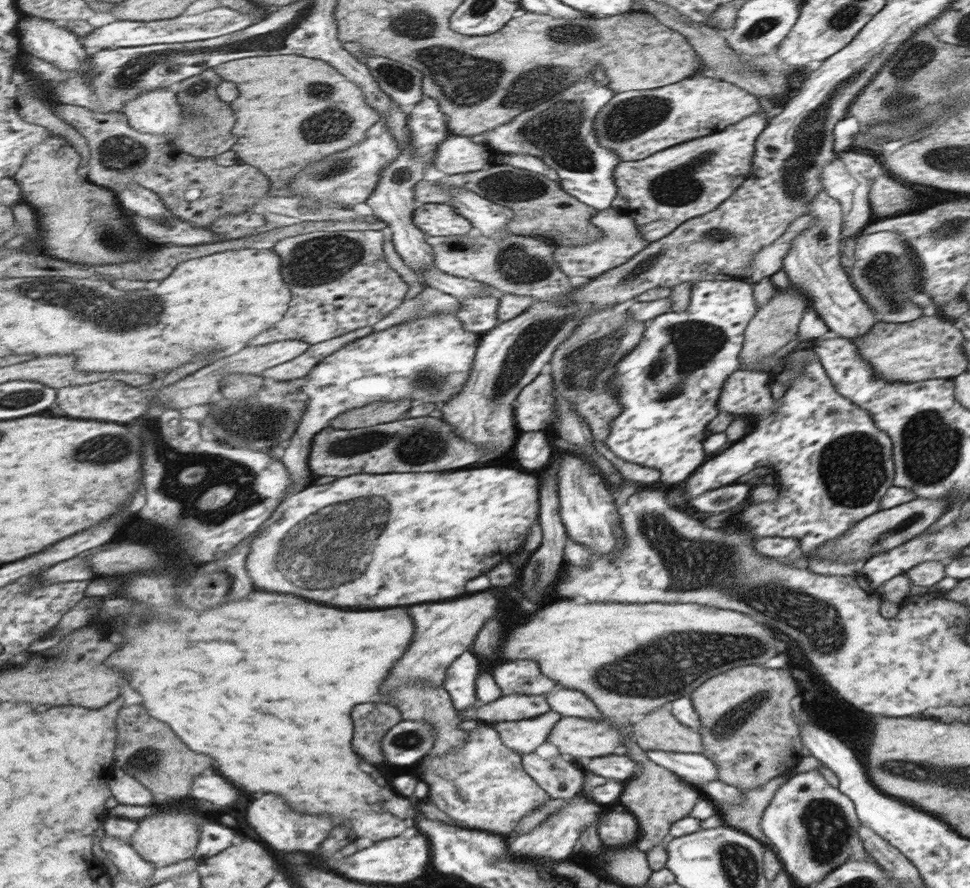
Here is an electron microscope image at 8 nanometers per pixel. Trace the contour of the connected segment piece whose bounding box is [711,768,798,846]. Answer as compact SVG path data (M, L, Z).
M792 768L790 772L778 775L754 789L742 790L742 799L739 800L739 804L730 802L725 804L725 802L718 802L714 798L711 799L711 803L716 809L716 814L722 817L725 825L752 836L763 846L768 846L768 838L761 830L762 816L782 784L785 784L790 777L796 776L796 774L798 774L798 770Z

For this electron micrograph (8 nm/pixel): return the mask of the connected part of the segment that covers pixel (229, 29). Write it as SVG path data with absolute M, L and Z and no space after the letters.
M218 7L204 13L195 15L182 15L170 20L158 20L154 22L116 20L113 23L99 27L96 31L82 38L84 46L90 51L101 51L104 49L123 49L130 46L152 46L152 44L176 44L195 42L197 40L219 40L227 35L246 30L249 26L256 25L254 11L250 13L233 10L229 7Z

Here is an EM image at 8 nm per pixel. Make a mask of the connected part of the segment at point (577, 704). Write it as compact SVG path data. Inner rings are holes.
M557 687L546 695L550 709L562 717L578 716L602 720L604 716L596 710L596 706L586 698L586 694L570 688Z

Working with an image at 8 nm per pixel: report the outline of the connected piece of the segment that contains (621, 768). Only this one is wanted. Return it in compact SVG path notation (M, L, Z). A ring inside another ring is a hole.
M612 754L589 760L590 762L584 761L586 772L596 774L596 776L604 776L604 778L612 778L612 780L626 780L626 778L634 776L636 768L640 768L632 762L630 756L614 756Z

